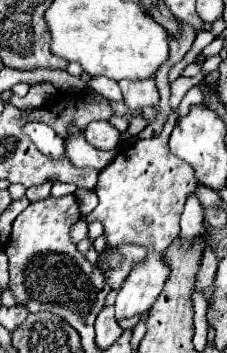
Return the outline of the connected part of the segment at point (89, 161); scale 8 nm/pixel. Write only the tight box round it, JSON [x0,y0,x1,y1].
[66,129,118,169]

